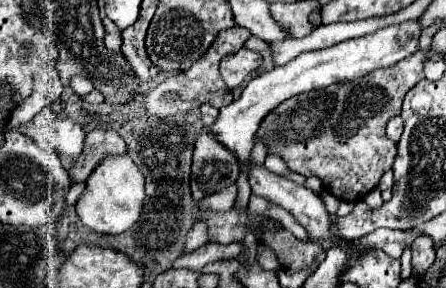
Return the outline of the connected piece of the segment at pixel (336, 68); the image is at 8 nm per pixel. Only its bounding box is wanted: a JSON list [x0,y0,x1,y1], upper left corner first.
[211,21,421,167]

